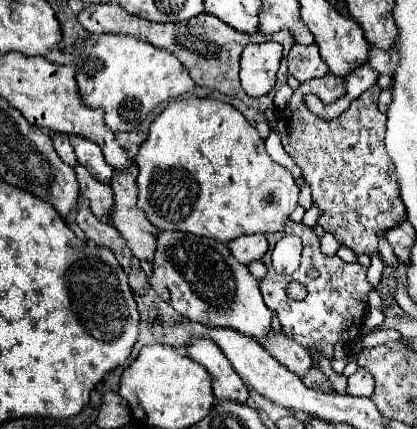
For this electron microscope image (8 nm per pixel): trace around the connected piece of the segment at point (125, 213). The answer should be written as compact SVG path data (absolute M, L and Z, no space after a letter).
M116 170L110 184L114 190L112 226L126 238L132 254L138 260L154 262L156 236L160 230L152 226L146 214L136 206L138 198L136 178L126 170Z

